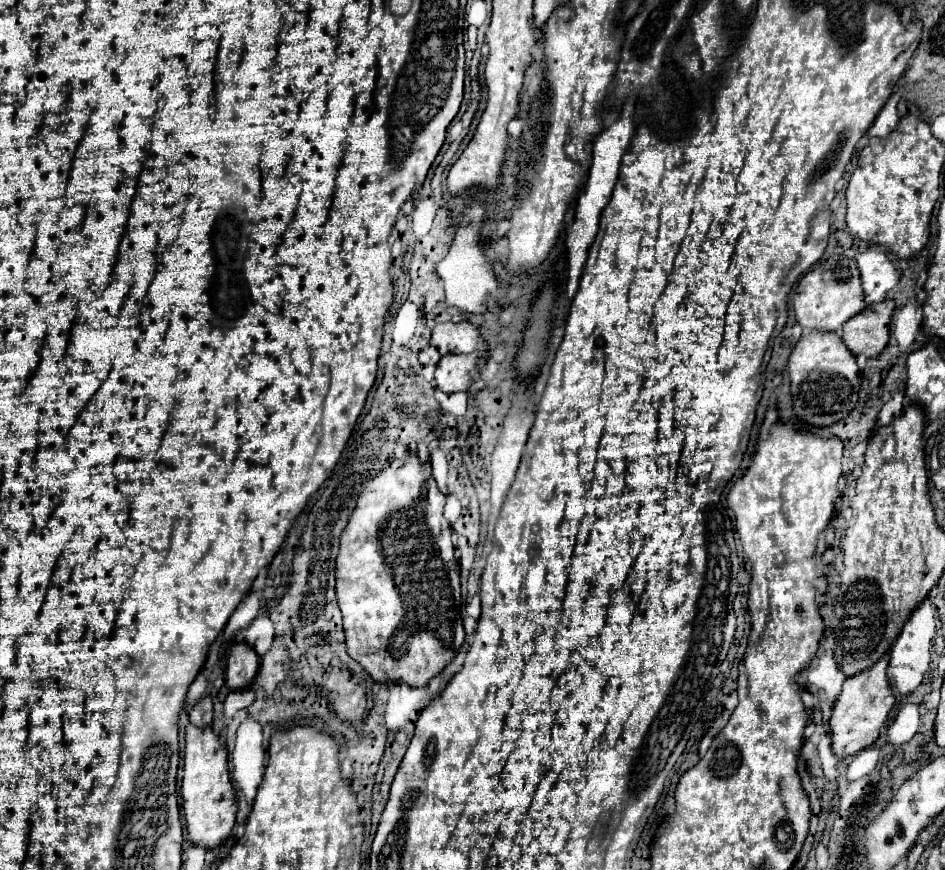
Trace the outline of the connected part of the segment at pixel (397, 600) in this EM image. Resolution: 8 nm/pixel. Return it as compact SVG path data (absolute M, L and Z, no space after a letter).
M406 452L402 458L390 460L384 466L384 470L362 490L362 494L358 496L356 510L340 536L340 552L336 558L336 596L338 596L340 610L342 610L346 646L348 646L350 658L354 658L370 674L370 678L374 682L404 682L412 688L424 688L424 686L428 686L428 682L434 676L438 676L454 660L454 656L458 654L458 648L464 642L464 626L462 626L462 618L460 618L460 604L462 604L462 600L460 600L460 566L454 558L454 546L450 540L452 530L444 518L444 502L446 502L446 496L438 490L430 464L422 466L416 454Z

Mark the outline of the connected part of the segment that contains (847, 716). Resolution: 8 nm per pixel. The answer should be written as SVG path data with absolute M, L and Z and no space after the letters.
M884 654L872 668L866 668L864 672L858 672L856 676L850 676L844 680L842 692L834 702L832 718L830 718L832 750L838 758L844 758L868 748L880 736L880 730L896 702L886 668L888 668L888 654Z

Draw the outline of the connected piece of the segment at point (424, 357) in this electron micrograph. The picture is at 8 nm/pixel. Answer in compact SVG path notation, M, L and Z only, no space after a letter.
M426 346L426 348L422 348L420 350L420 362L426 366L426 364L438 364L438 360L440 360L440 354L438 354L438 350L434 348L434 346Z

